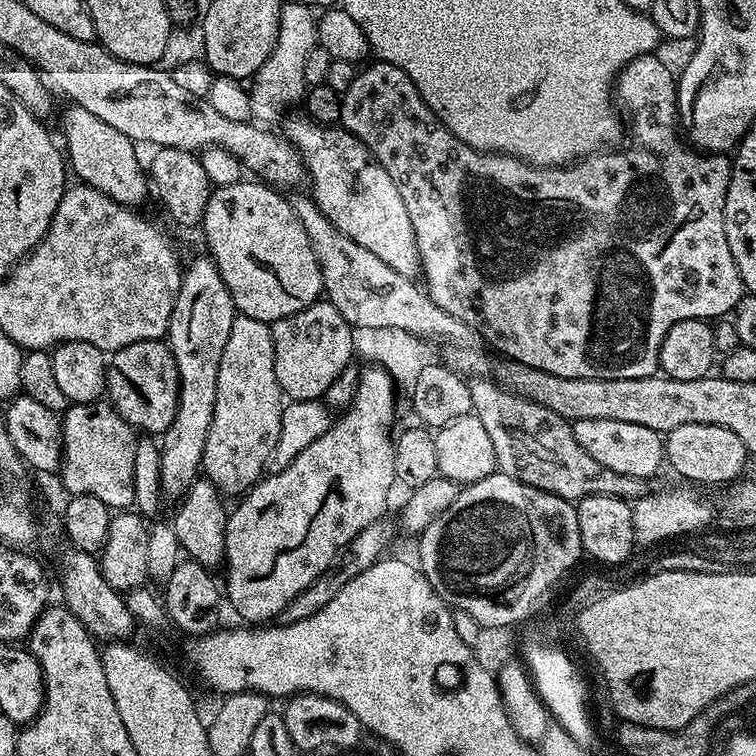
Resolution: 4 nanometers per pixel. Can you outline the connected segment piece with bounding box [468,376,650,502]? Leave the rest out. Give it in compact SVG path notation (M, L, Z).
M487 376L469 379L468 385L472 415L482 422L488 433L494 446L497 469L510 478L518 478L518 482L526 482L538 490L546 490L558 498L573 502L594 494L610 494L614 498L635 502L649 491L648 480L618 474L602 466L602 462L590 458L590 454L578 446L575 427L554 414L554 410L527 400Z

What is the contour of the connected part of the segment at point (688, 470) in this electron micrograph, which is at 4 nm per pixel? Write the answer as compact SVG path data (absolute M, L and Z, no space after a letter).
M678 426L666 436L667 467L672 467L682 479L693 480L696 484L731 485L741 475L739 472L743 470L744 463L749 463L749 460L746 446L742 446L742 438L726 430L726 426Z

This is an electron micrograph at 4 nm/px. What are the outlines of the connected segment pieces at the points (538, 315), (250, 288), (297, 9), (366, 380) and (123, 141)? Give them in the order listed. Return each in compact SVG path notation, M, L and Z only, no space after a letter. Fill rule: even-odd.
M649 54L647 56L634 58L621 72L618 73L618 75L616 75L614 96L618 101L619 111L626 117L626 124L630 129L630 136L632 132L632 145L630 145L629 148L620 146L615 150L601 150L599 152L594 152L591 156L583 157L573 163L565 164L563 166L537 166L535 164L528 164L525 160L519 160L517 156L506 156L503 152L483 152L477 148L466 146L466 142L462 142L458 139L456 135L454 135L454 133L437 118L434 114L434 110L430 110L430 106L426 106L422 94L418 94L418 90L414 86L412 79L407 76L397 64L372 62L372 65L370 65L369 68L361 67L356 73L354 82L350 82L350 90L343 92L340 97L340 105L342 106L340 124L348 132L354 133L355 136L371 150L372 157L374 157L374 159L388 171L390 178L394 178L394 182L398 186L398 194L402 194L402 202L406 202L406 214L410 214L410 226L414 226L414 238L418 242L422 284L426 289L428 296L438 306L442 306L442 310L446 310L446 314L454 314L454 318L462 318L462 322L474 326L474 330L480 335L481 341L483 341L485 345L493 344L493 346L497 348L497 350L495 349L497 353L503 354L507 359L517 364L525 364L534 370L542 370L546 374L554 374L555 376L561 376L562 378L646 378L647 376L655 376L660 367L660 347L666 338L666 334L670 330L670 326L674 326L683 320L707 320L712 322L717 318L727 317L729 313L735 309L738 301L746 294L746 289L742 282L742 274L734 262L734 254L730 254L730 242L726 242L724 207L726 206L726 190L730 186L730 178L732 177L732 160L724 154L705 154L686 143L685 137L678 127L678 117L676 115L677 77L674 75L674 72L671 72L671 70L668 69L667 62L659 60L658 57L659 55Z
M252 178L239 180L230 186L213 187L210 202L206 202L203 232L208 243L207 255L218 266L222 282L226 282L239 315L258 318L263 324L271 326L275 320L298 314L321 299L324 279L314 246L298 214L294 214L291 199L275 187Z
M300 2L300 4L285 3L281 7L280 29L274 50L270 54L270 58L266 58L266 62L262 62L262 66L256 71L250 84L250 106L252 107L253 121L268 122L264 120L276 119L279 121L289 111L287 108L291 104L299 105L301 103L306 92L304 82L306 54L310 54L310 50L314 50L318 46L317 19L317 13L304 2Z
M368 366L366 368L360 373L357 393L354 394L352 404L342 412L342 415L333 423L332 427L328 429L328 432L322 434L322 438L318 438L318 442L310 442L310 446L306 446L306 450L302 450L302 454L298 454L298 458L294 458L294 462L290 462L290 466L286 466L286 470L265 475L263 479L253 484L252 487L248 489L243 499L239 501L241 504L238 505L236 509L234 507L231 509L228 517L228 525L224 531L226 534L224 564L226 565L226 569L228 568L228 577L222 580L222 584L226 589L227 603L228 600L232 603L233 610L244 619L241 621L275 621L283 608L288 605L297 594L302 590L306 590L306 586L313 584L326 569L332 567L332 565L336 563L344 547L346 547L354 537L358 534L362 534L362 530L366 530L366 526L370 526L370 522L381 519L381 517L387 513L384 511L388 508L388 495L392 492L392 484L395 485L397 483L396 471L394 470L394 450L396 446L394 443L394 432L391 432L391 428L392 423L396 420L396 388L398 388L398 384L386 368L381 368L379 366Z
M69 103L64 117L60 120L60 128L64 131L63 147L66 149L66 160L70 165L70 172L77 177L79 183L89 184L94 190L114 198L119 204L135 209L150 196L150 176L140 165L137 145L122 130L114 130L107 122L102 122L90 110L82 110L82 106Z

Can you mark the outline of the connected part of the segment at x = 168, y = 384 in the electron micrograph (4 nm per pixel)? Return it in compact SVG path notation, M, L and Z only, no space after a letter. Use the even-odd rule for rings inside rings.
M163 339L143 340L111 353L106 364L106 396L133 429L144 434L163 434L174 422L180 397L178 366L167 343Z

